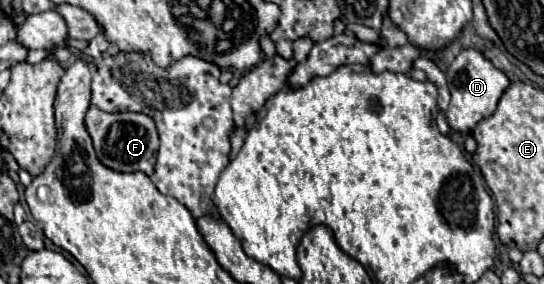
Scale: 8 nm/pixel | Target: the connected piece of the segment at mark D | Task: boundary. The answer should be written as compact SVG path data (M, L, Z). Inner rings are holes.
M476 49L460 51L458 57L452 61L452 65L448 67L446 79L448 79L448 87L450 87L450 95L452 95L450 107L446 111L446 119L448 119L450 127L460 133L468 133L470 129L474 129L474 125L480 119L490 117L496 111L496 105L498 105L500 97L504 95L504 91L510 87L508 75L504 71L496 69L492 65L492 61L486 59Z

